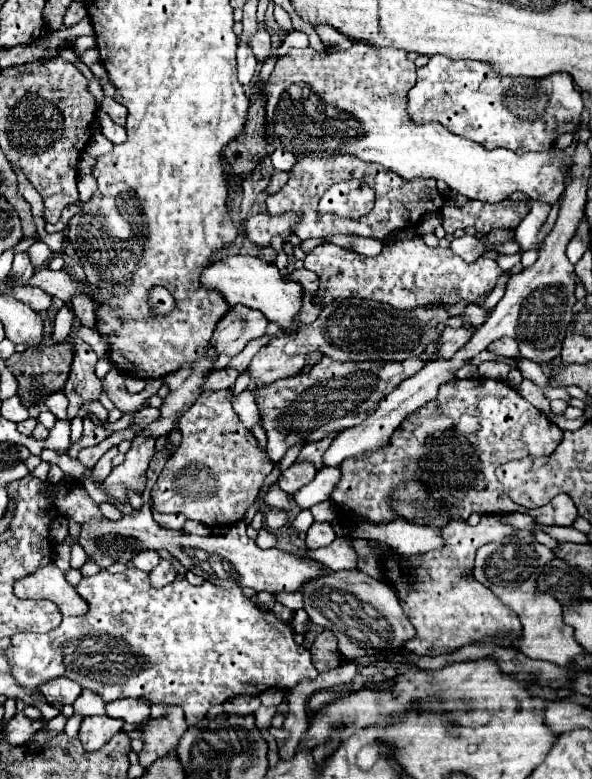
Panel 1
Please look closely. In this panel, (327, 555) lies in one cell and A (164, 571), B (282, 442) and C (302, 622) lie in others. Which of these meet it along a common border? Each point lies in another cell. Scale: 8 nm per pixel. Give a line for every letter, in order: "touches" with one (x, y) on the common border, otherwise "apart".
A: apart
B: apart
C: apart

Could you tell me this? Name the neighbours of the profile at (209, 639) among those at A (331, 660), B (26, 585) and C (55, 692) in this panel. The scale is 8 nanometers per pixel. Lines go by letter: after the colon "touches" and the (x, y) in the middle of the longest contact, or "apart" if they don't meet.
A: touches (312, 662)
B: touches (86, 603)
C: touches (61, 677)

